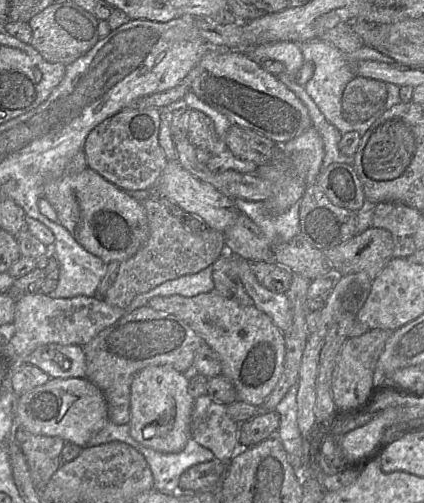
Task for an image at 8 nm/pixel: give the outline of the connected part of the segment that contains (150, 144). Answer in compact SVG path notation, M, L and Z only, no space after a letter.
M154 107L127 108L98 124L83 147L88 167L128 193L156 188L168 162L159 143L160 112Z

